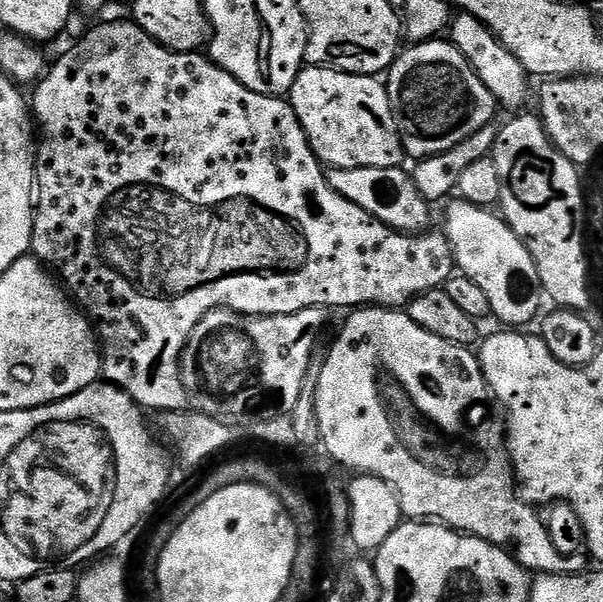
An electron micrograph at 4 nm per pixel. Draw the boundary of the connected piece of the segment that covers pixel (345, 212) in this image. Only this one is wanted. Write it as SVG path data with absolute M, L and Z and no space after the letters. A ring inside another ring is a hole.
M126 20L126 22L106 22L103 26L92 27L67 54L59 56L58 63L55 66L53 63L47 69L37 85L33 87L33 90L32 118L36 123L37 129L40 131L40 141L36 146L36 209L34 212L34 231L32 232L30 249L33 257L49 267L61 279L65 289L68 291L69 297L81 307L86 317L90 319L94 333L98 336L102 351L101 377L109 385L121 388L133 402L138 403L139 406L145 408L147 411L157 412L159 410L187 409L188 399L186 397L186 389L180 377L180 363L183 354L186 352L186 343L189 342L196 324L200 324L200 320L208 312L212 312L213 310L235 310L238 314L269 318L271 314L295 314L301 310L331 308L330 306L350 306L349 308L365 308L367 306L406 308L409 307L410 301L416 296L427 294L429 290L445 287L448 279L455 273L454 253L445 233L430 234L431 232L422 232L417 236L413 234L399 234L397 230L391 230L389 226L385 226L380 220L371 218L368 212L364 212L364 208L352 204L344 196L340 196L340 192L336 192L331 188L330 182L326 179L326 170L323 163L314 155L314 150L306 138L304 128L300 124L296 112L291 108L289 101L285 97L252 92L247 86L240 84L240 80L236 80L236 76L232 76L227 70L211 62L205 53L181 54L175 50L164 48L156 40L149 38L132 20ZM182 237L186 237L190 242L178 242Z

